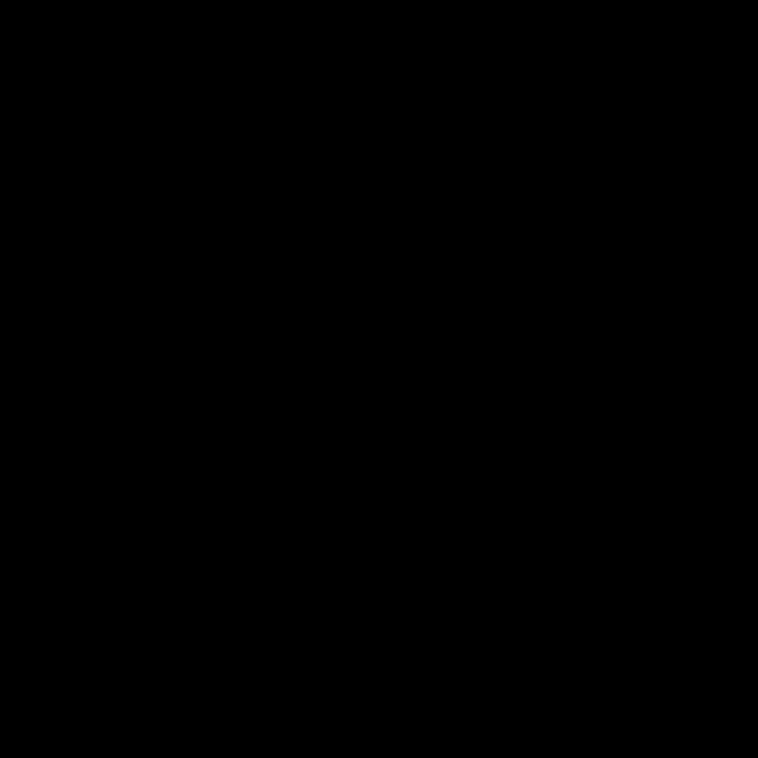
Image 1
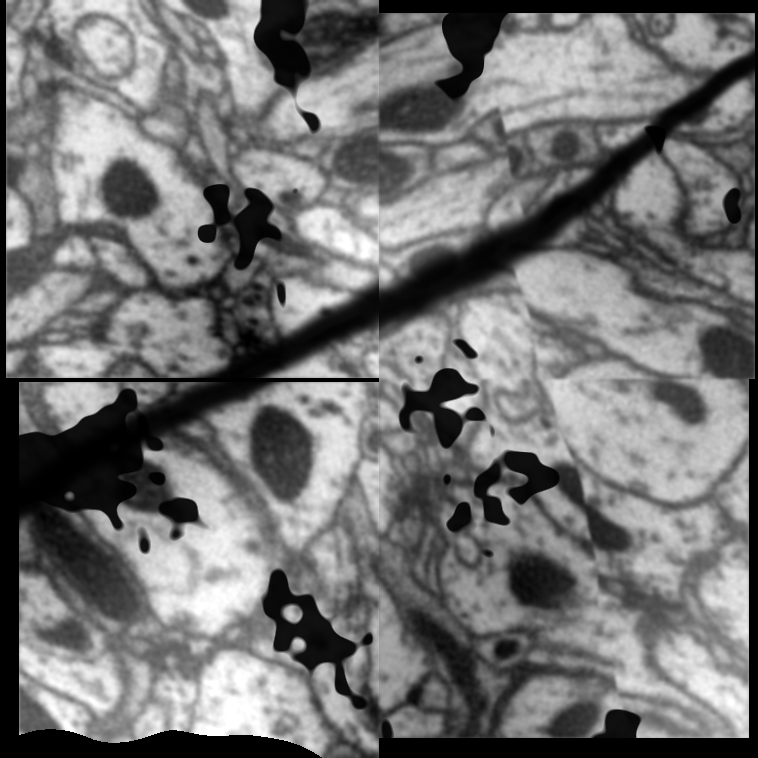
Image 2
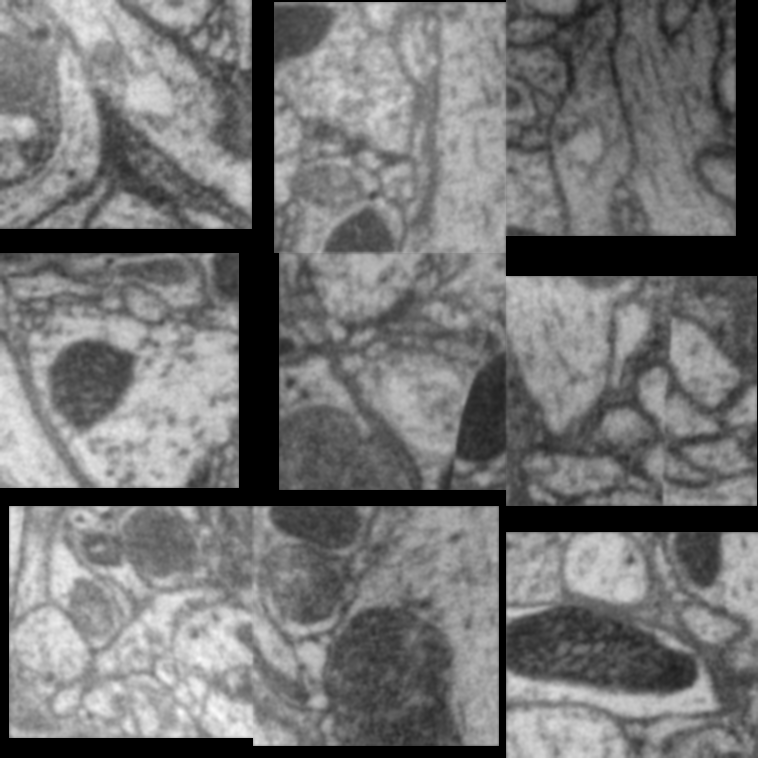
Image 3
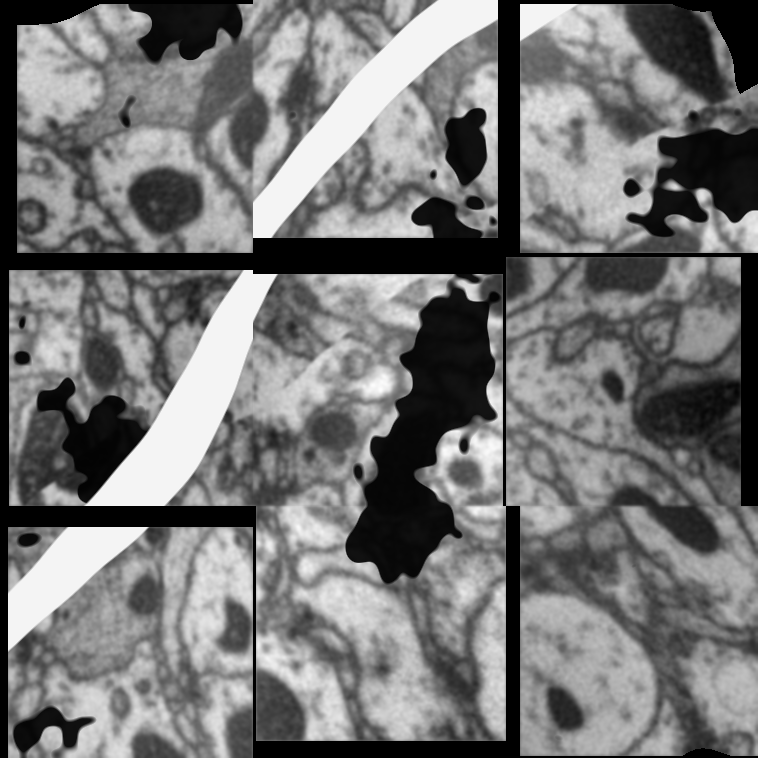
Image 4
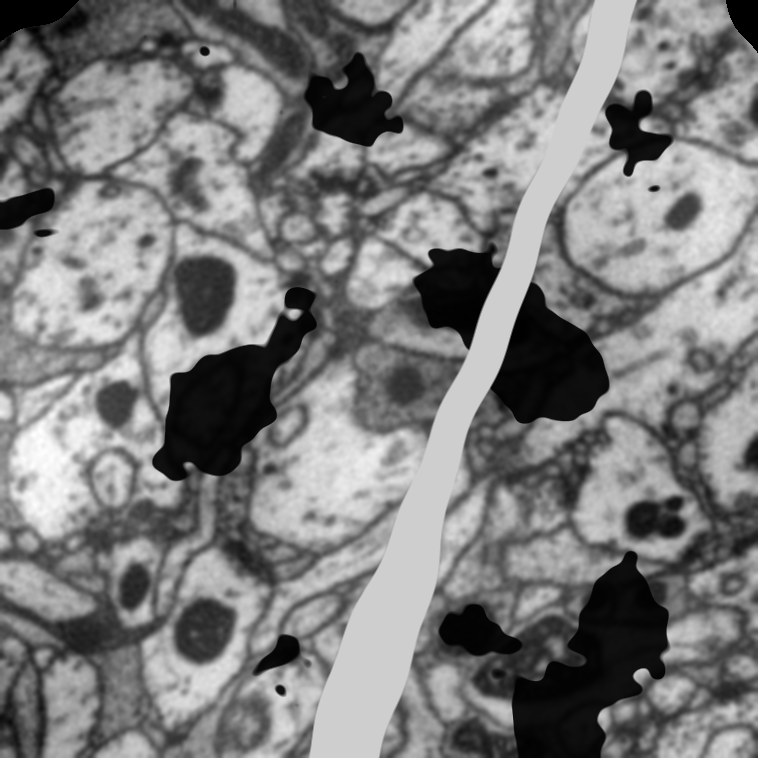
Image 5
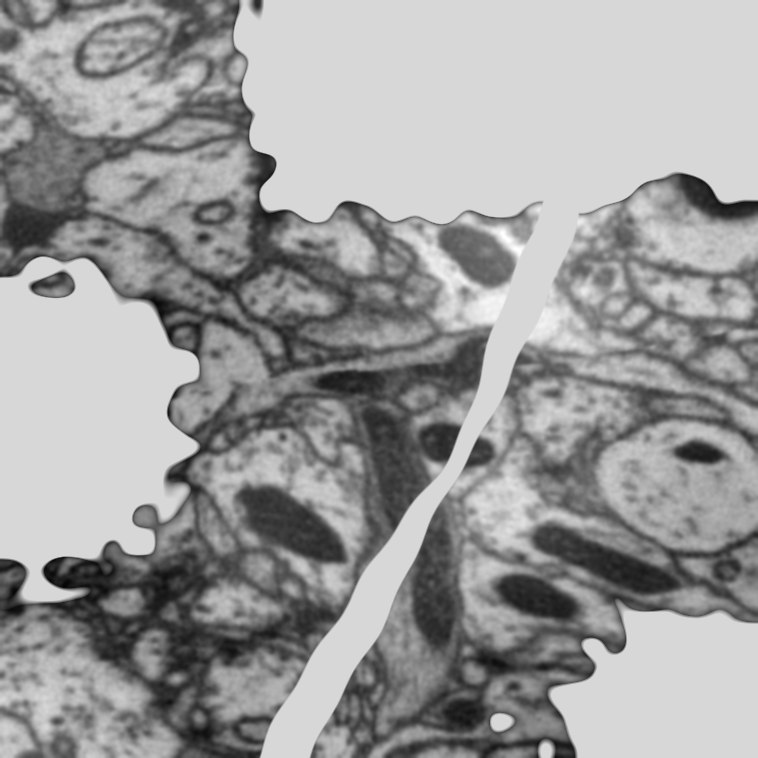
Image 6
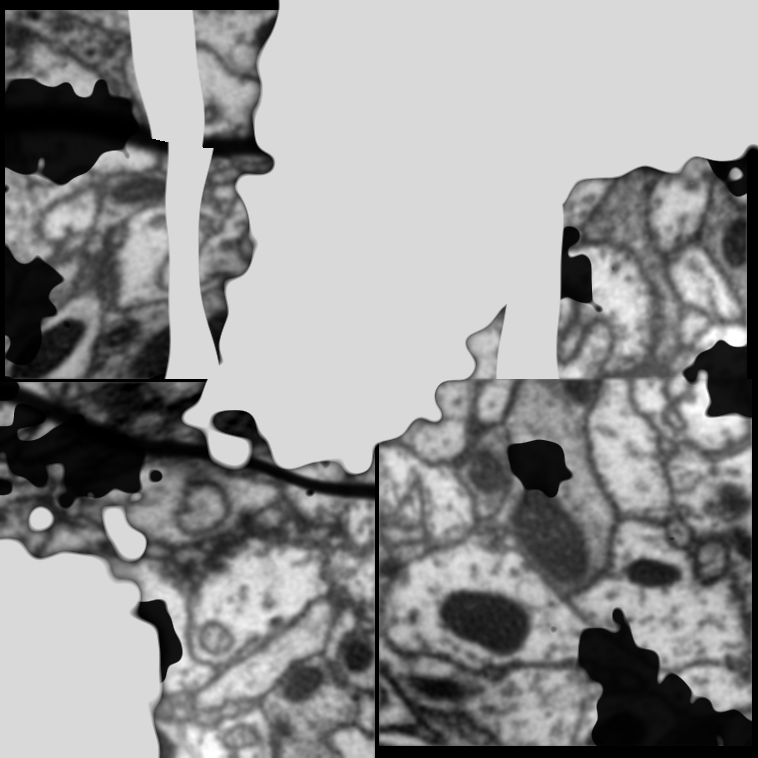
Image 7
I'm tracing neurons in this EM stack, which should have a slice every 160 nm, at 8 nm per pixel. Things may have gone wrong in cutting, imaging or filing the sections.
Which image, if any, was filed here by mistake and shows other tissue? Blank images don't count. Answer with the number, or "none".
3

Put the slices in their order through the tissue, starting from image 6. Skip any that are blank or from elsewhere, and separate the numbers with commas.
6, 7, 4, 5, 2

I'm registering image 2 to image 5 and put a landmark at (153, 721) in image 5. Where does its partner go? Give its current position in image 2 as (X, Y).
(38, 123)

